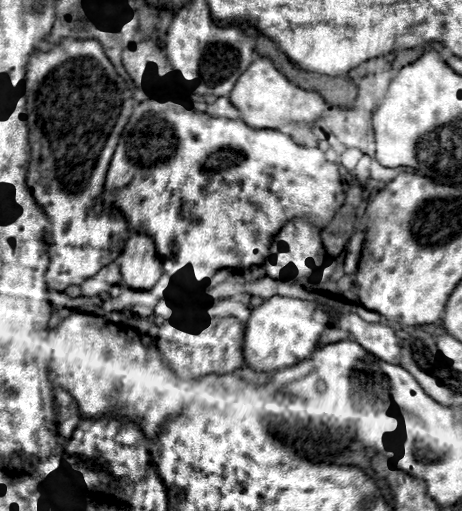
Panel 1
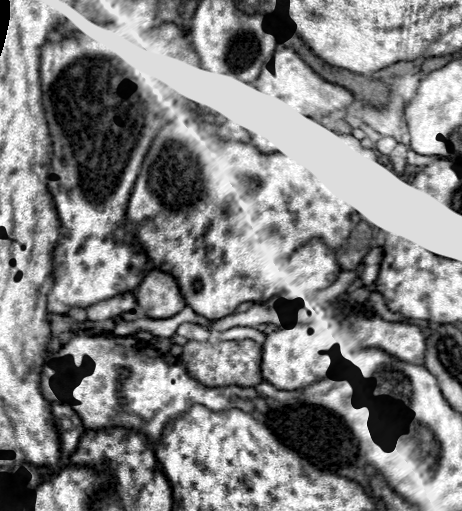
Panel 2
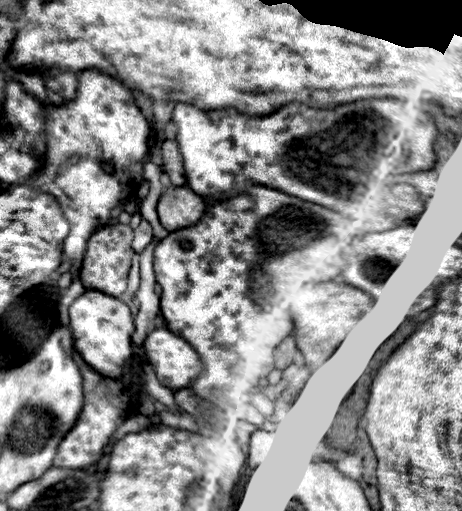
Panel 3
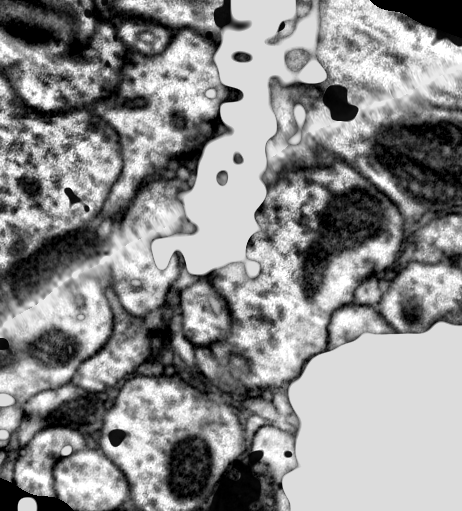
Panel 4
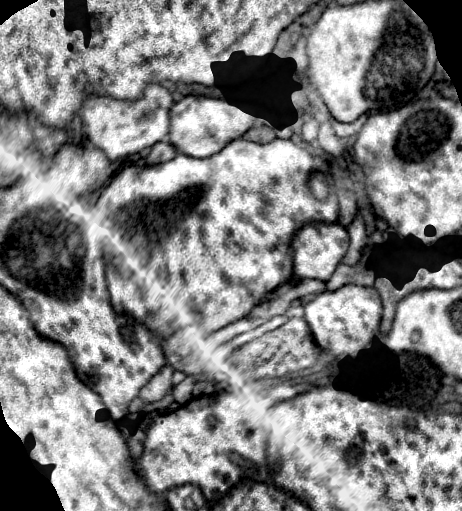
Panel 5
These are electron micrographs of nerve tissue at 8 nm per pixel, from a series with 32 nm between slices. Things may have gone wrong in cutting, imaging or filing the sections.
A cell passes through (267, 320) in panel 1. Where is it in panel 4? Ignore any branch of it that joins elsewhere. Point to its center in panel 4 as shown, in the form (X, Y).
(142, 270)

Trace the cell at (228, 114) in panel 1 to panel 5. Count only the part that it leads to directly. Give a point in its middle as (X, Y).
(163, 153)

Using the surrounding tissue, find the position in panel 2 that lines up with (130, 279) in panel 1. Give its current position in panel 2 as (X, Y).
(150, 307)

